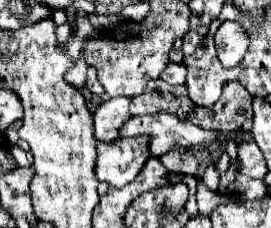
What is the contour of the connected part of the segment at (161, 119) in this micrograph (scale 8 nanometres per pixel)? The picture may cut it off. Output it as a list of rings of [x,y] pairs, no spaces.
[[[165,112],[153,116],[131,116],[123,128],[121,138],[137,138],[149,136],[149,154],[161,156],[169,152],[173,146],[195,148],[199,144],[209,146],[217,140],[217,132],[203,130],[199,126],[189,124],[187,120],[179,120],[177,116],[169,116]]]

